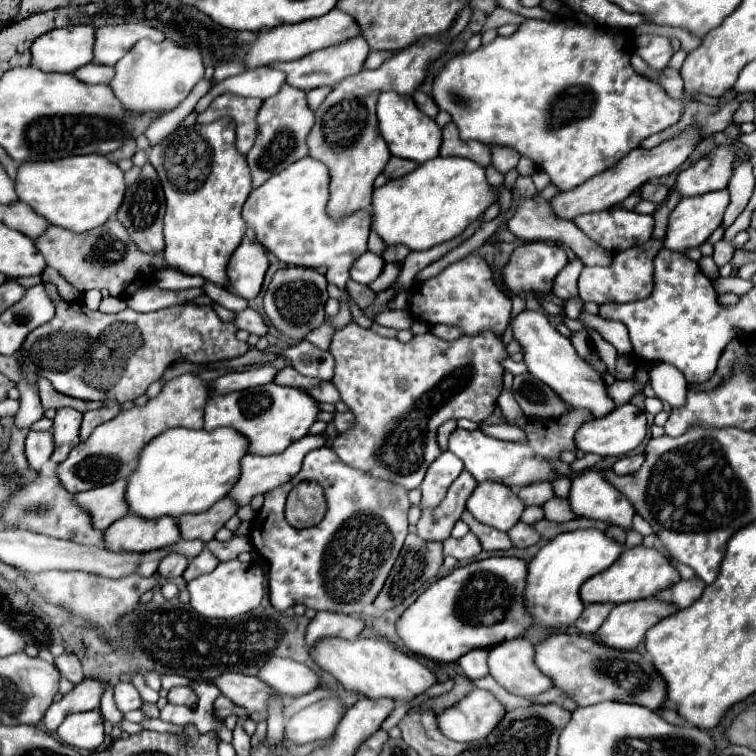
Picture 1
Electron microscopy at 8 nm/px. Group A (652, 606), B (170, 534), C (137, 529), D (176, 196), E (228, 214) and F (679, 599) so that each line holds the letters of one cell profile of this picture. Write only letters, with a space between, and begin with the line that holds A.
A
B C
D E
F

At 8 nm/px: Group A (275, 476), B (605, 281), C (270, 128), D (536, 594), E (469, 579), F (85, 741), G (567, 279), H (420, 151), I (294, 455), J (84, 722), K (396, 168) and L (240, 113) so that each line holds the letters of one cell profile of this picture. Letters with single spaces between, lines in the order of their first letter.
A I
B
C
D
E
F J
G
H
K
L

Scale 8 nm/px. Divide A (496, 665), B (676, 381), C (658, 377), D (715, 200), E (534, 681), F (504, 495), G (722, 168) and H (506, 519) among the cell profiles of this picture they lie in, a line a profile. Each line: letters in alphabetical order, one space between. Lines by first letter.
A E
B C
D
F H
G

